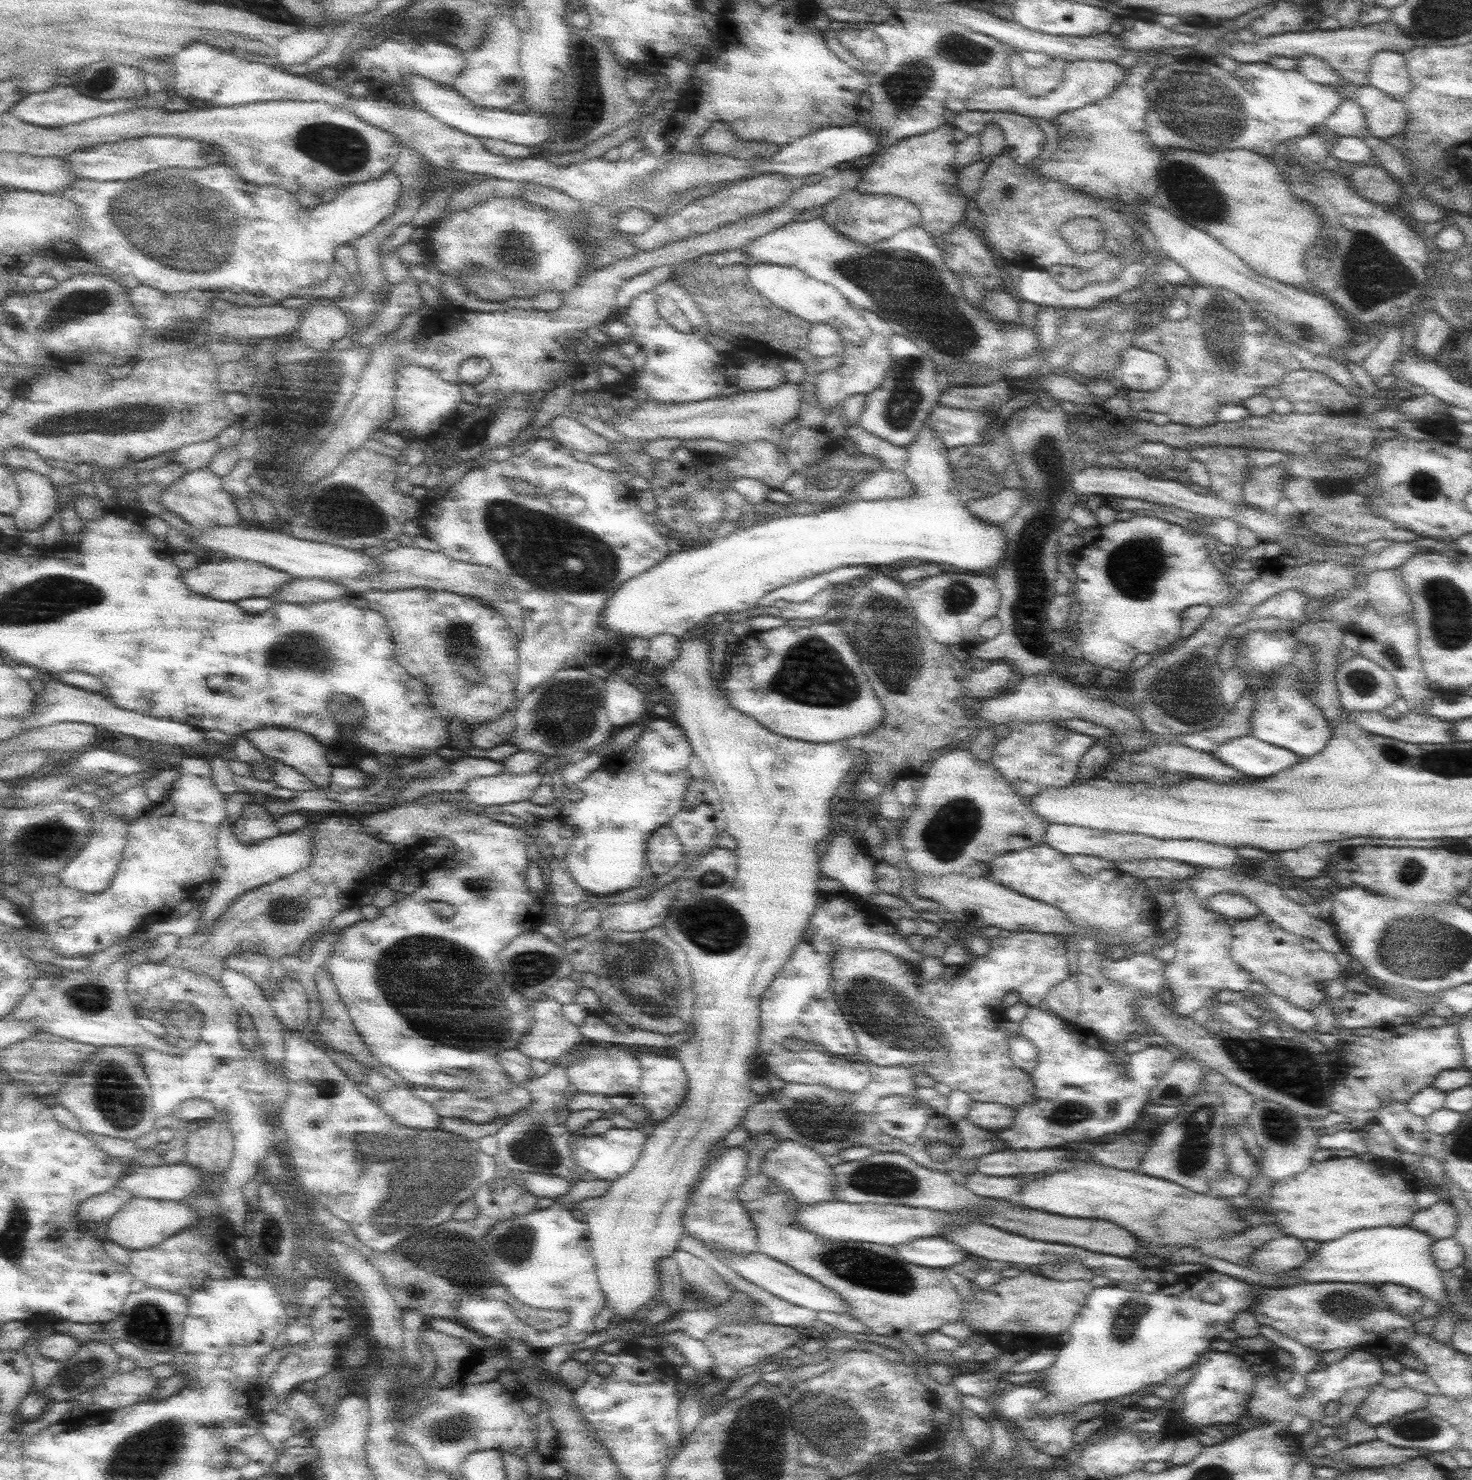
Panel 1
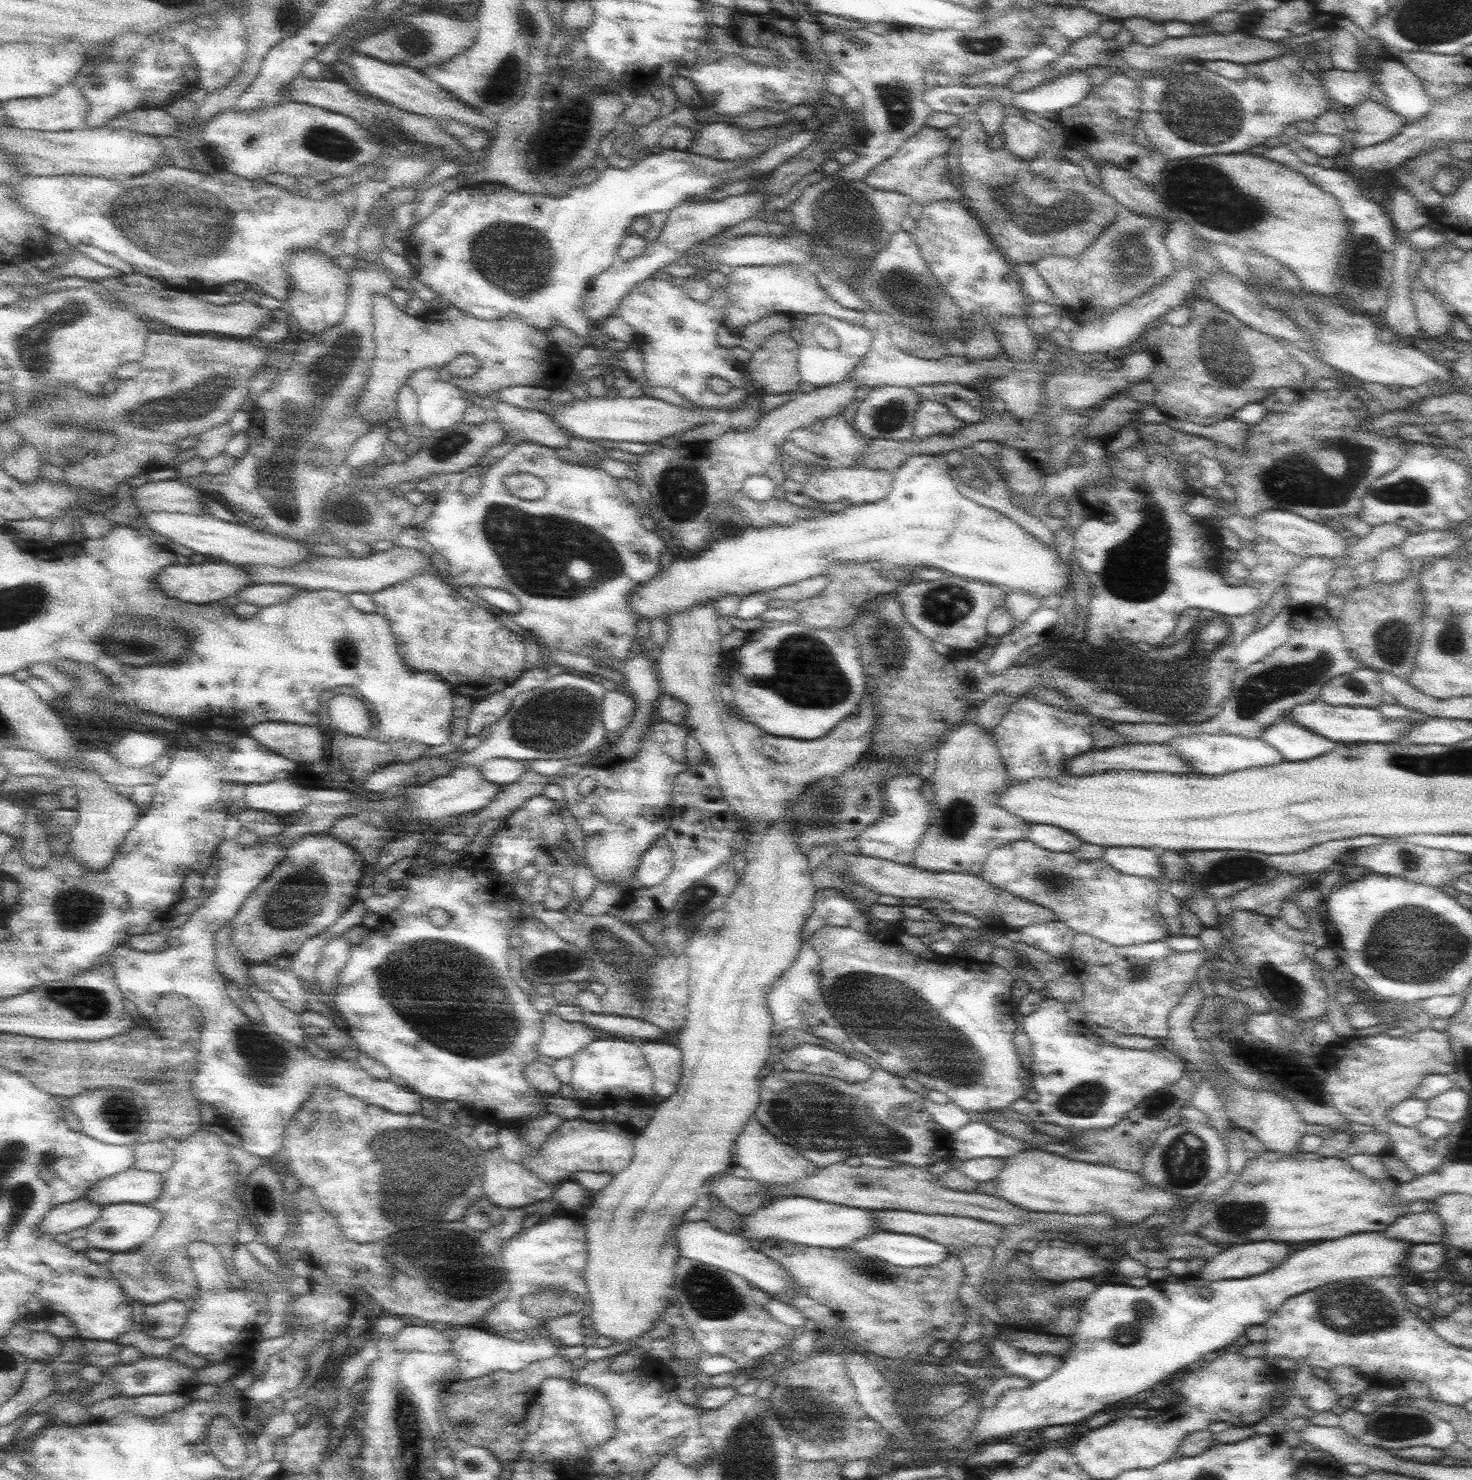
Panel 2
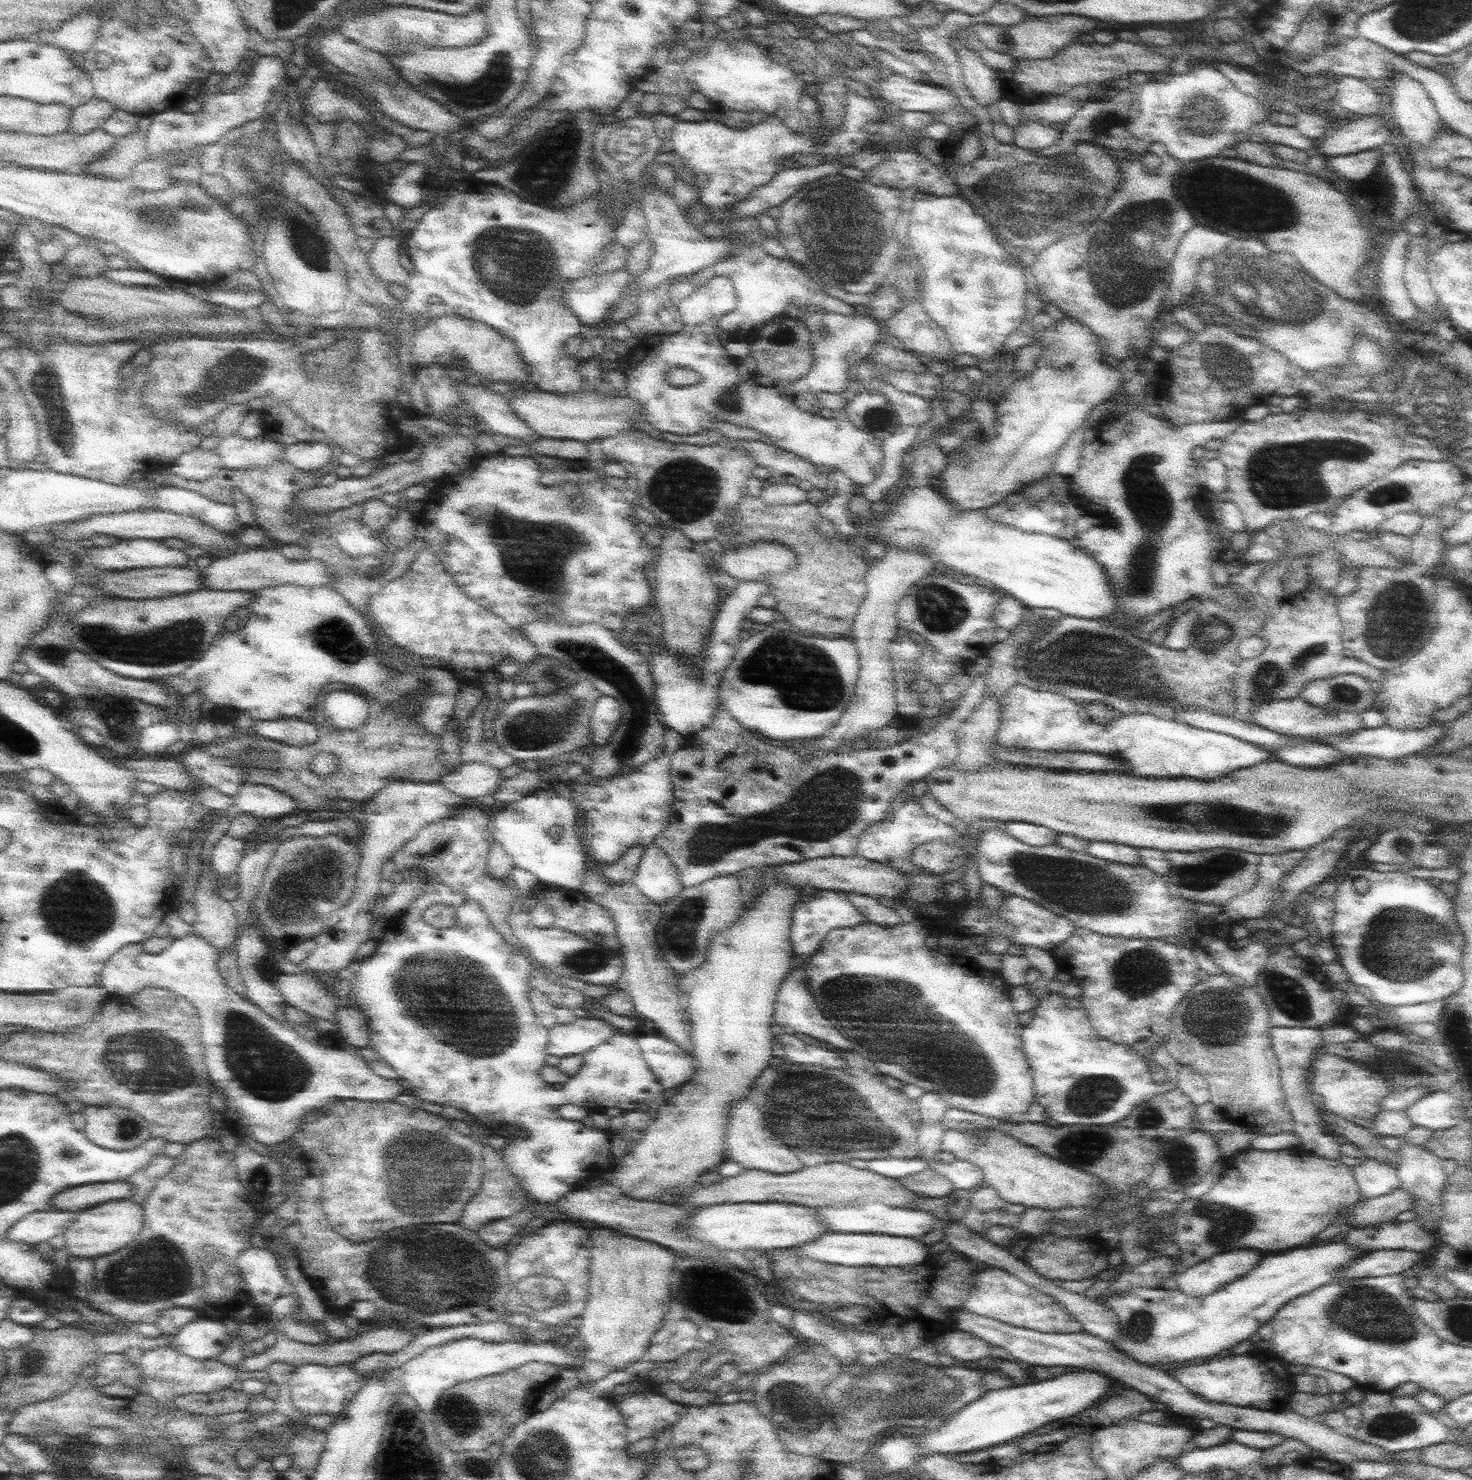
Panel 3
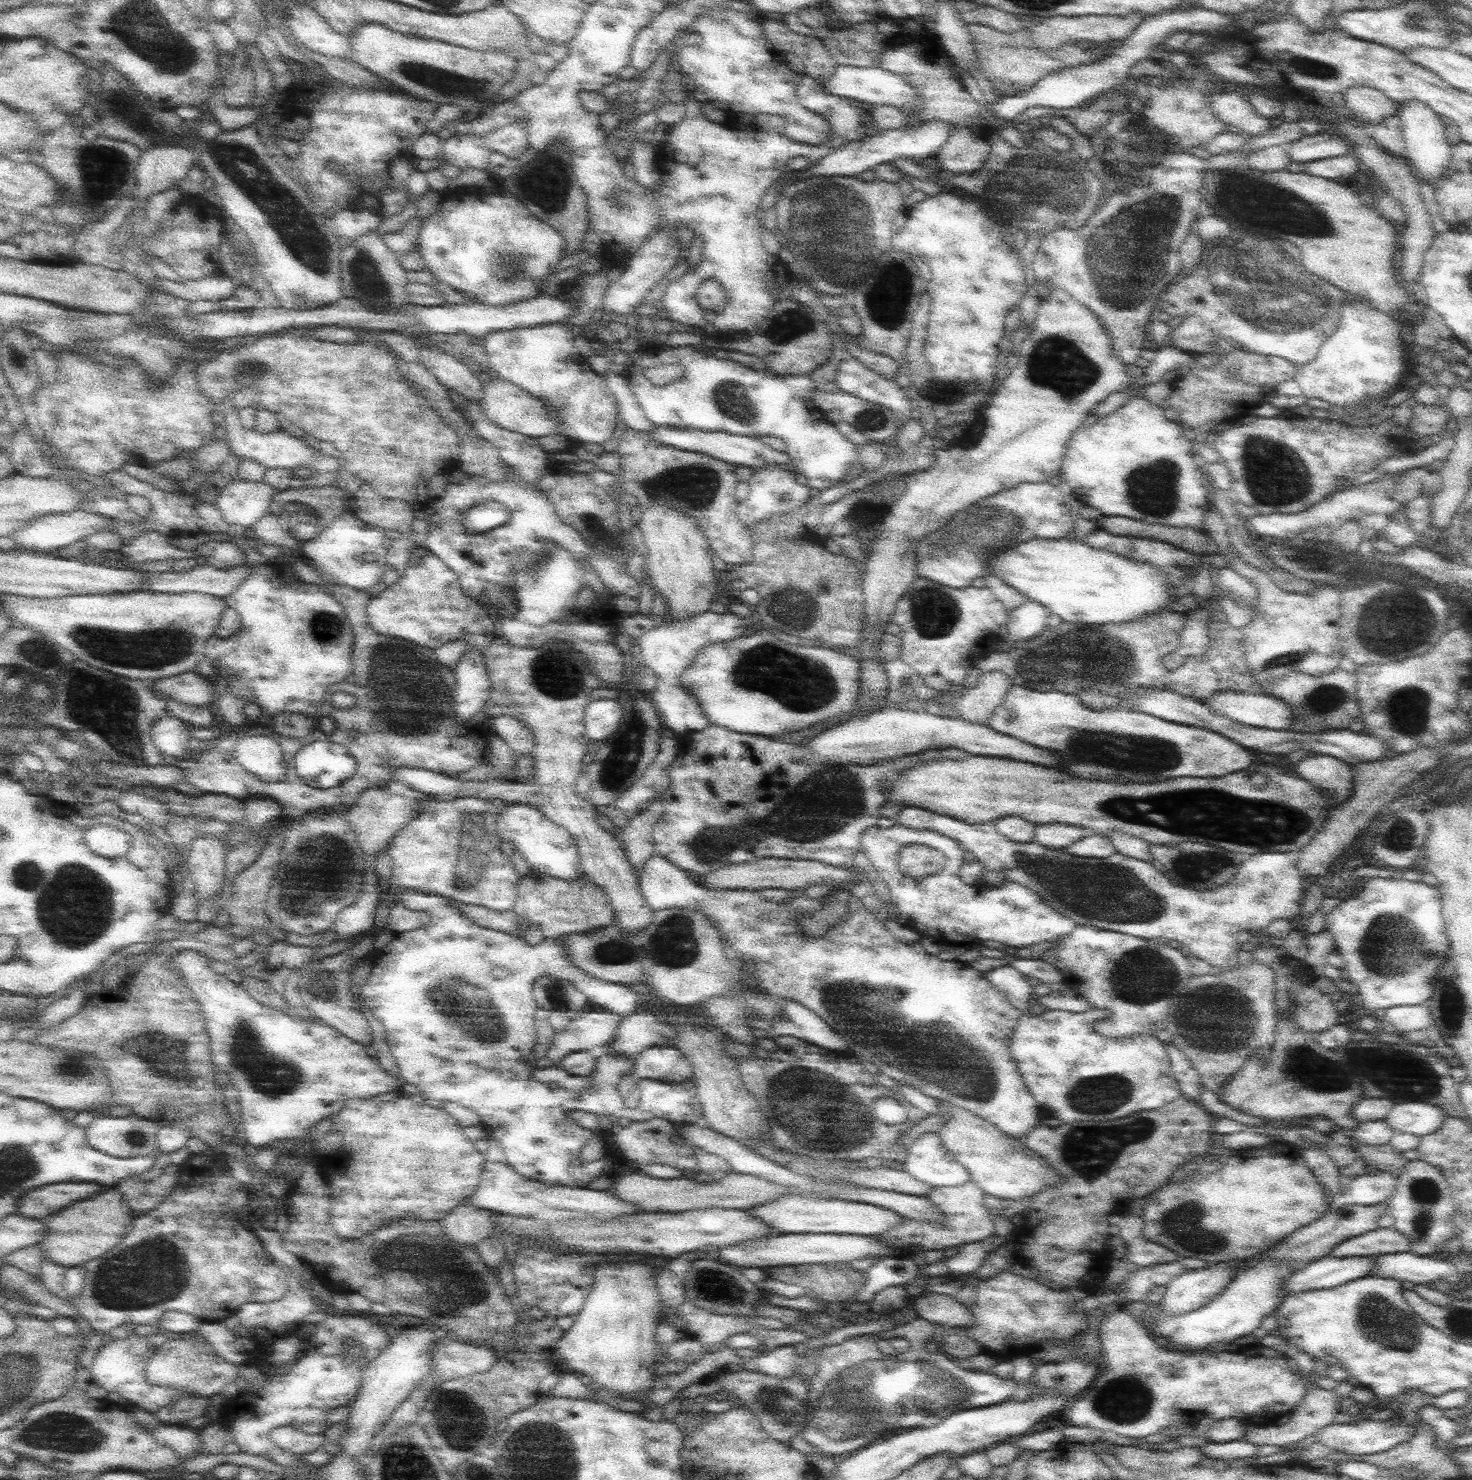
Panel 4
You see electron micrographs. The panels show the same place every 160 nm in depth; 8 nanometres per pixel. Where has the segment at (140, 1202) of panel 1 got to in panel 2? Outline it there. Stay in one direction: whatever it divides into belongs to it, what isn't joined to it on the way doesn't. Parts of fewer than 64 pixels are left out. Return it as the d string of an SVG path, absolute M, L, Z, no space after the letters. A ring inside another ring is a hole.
M118 1203L103 1206L102 1214L88 1226L84 1237L89 1246L121 1253L144 1244L162 1225L162 1213L147 1203Z

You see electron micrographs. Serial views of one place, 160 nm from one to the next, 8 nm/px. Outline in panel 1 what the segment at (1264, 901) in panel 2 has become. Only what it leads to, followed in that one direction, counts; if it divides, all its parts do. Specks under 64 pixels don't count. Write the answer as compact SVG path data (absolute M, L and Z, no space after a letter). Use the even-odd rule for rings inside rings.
M1237 892L1218 893L1209 898L1208 904L1208 909L1229 921L1250 919L1261 912L1254 902Z

